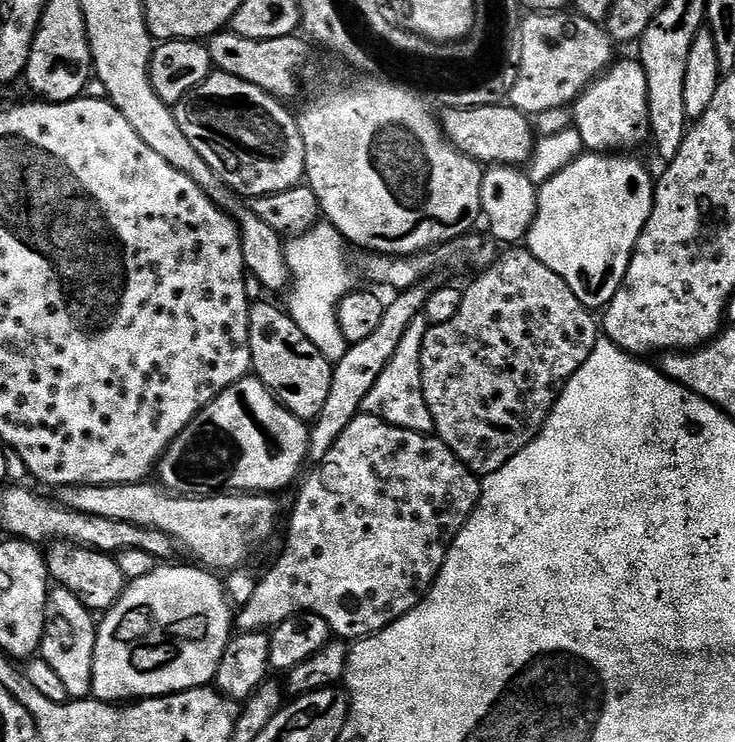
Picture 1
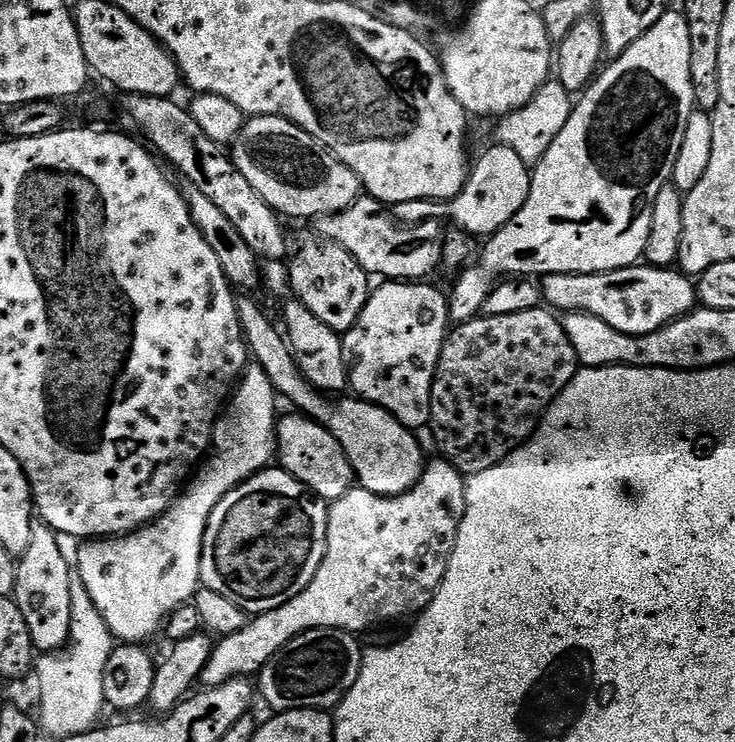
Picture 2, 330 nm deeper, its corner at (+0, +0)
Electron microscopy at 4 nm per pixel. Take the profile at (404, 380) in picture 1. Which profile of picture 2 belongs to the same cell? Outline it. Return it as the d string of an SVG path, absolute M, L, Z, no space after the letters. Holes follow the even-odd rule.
M384 282L381 288L373 287L371 289L366 306L362 310L362 314L358 318L358 322L349 332L343 333L342 343L344 345L344 365L348 367L348 382L353 392L359 399L369 400L372 404L376 404L382 410L386 410L394 418L398 418L398 422L402 422L402 426L413 430L427 429L432 418L432 383L436 377L436 367L440 361L440 355L444 349L444 342L448 339L450 331L450 317L448 315L449 297L444 296L436 288L431 288L428 282Z

